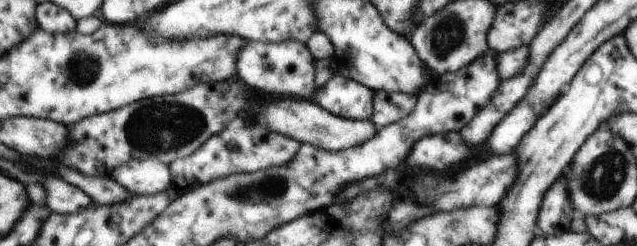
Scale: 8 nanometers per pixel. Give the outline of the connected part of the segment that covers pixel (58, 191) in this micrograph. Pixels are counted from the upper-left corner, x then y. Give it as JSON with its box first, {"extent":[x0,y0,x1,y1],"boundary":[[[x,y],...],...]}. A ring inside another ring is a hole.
{"extent":[42,176,93,215],"boundary":[[[49,176],[42,186],[47,192],[46,206],[51,211],[67,215],[93,206],[93,200],[83,190],[64,179]]]}

